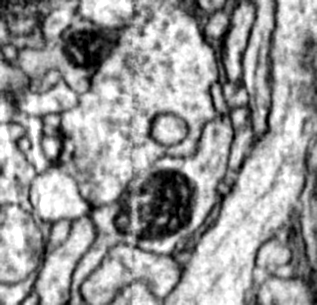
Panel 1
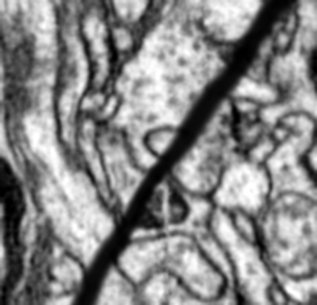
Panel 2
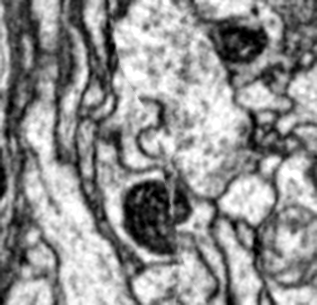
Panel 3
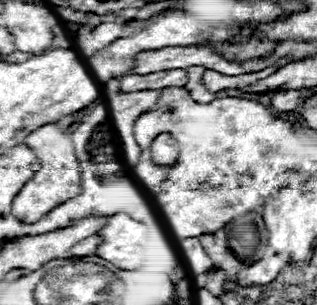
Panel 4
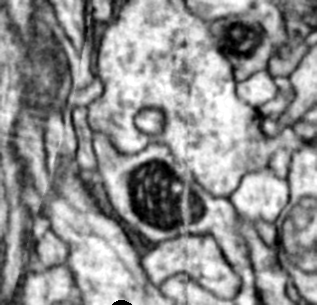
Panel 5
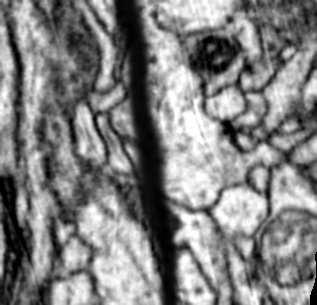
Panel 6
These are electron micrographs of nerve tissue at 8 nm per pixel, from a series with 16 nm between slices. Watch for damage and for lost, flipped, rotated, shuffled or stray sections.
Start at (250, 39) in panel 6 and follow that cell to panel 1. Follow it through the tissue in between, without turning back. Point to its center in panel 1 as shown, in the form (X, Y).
(51, 25)

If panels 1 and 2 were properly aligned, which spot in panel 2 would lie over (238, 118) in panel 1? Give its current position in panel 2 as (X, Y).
(88, 125)

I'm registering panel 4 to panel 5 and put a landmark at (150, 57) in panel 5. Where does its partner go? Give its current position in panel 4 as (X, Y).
(229, 150)

